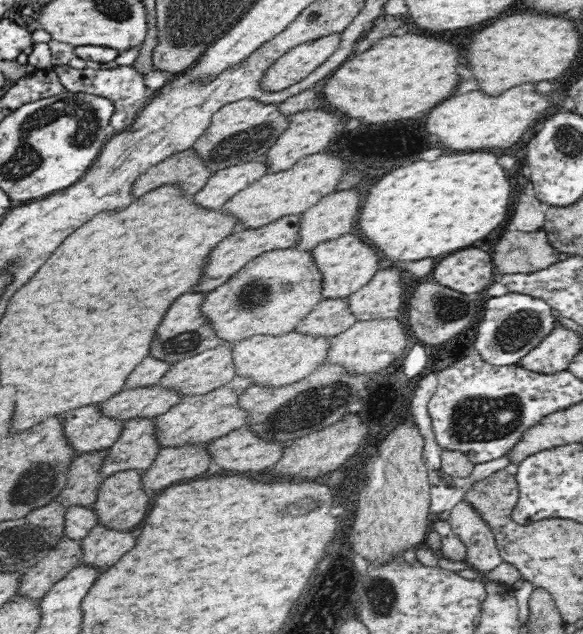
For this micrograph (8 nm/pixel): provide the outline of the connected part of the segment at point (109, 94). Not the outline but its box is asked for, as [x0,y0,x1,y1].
[54,65,154,133]

